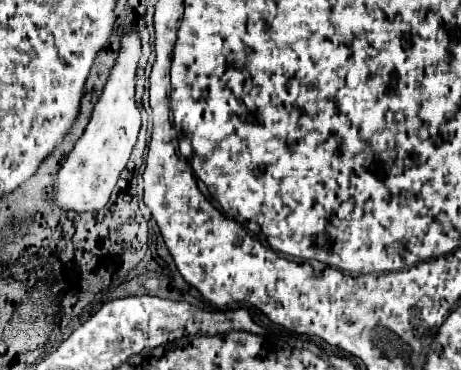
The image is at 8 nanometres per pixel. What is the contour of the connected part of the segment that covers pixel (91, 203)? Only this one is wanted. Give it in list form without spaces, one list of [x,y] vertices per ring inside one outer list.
[[[131,31],[121,37],[119,57],[109,73],[109,79],[103,87],[103,93],[93,109],[91,121],[75,143],[73,151],[65,157],[61,171],[57,173],[55,201],[59,207],[71,211],[97,211],[105,207],[111,197],[111,191],[119,179],[119,173],[125,169],[131,149],[137,141],[141,129],[141,113],[135,105],[135,73],[141,57],[141,37],[137,31]]]

